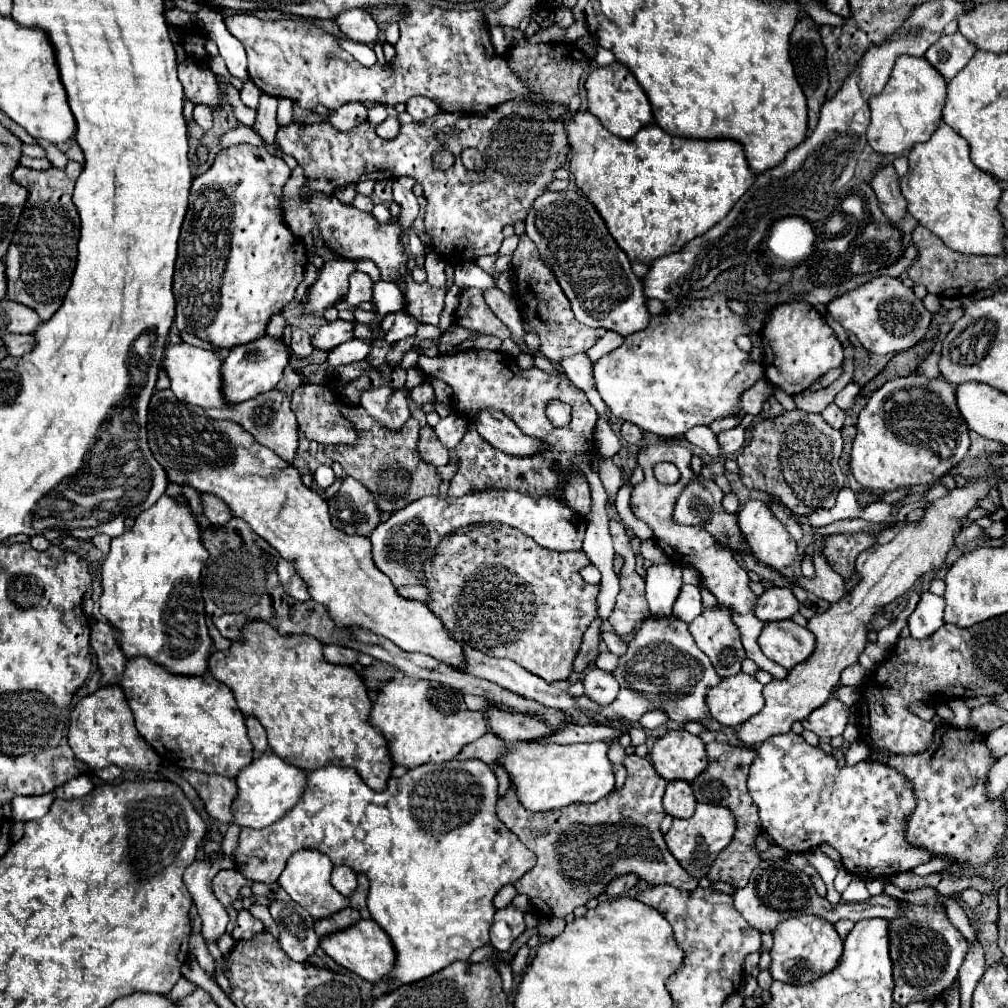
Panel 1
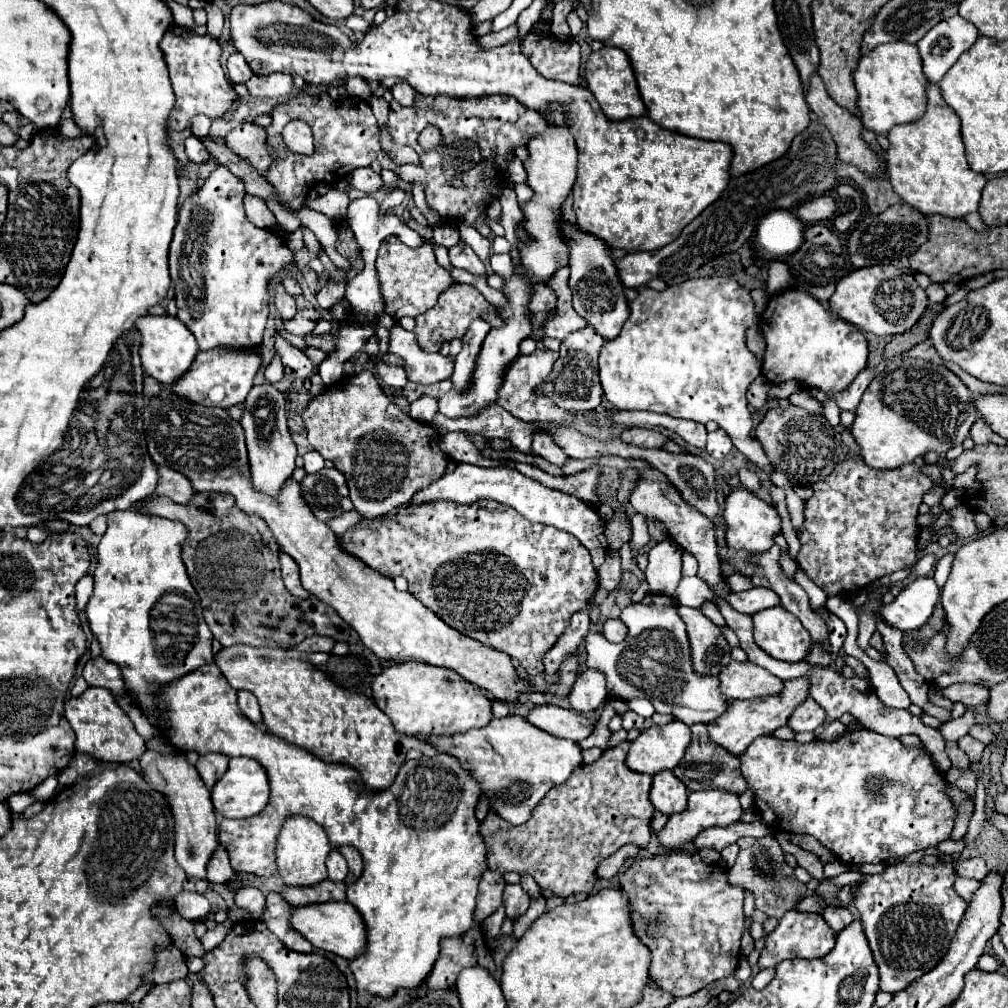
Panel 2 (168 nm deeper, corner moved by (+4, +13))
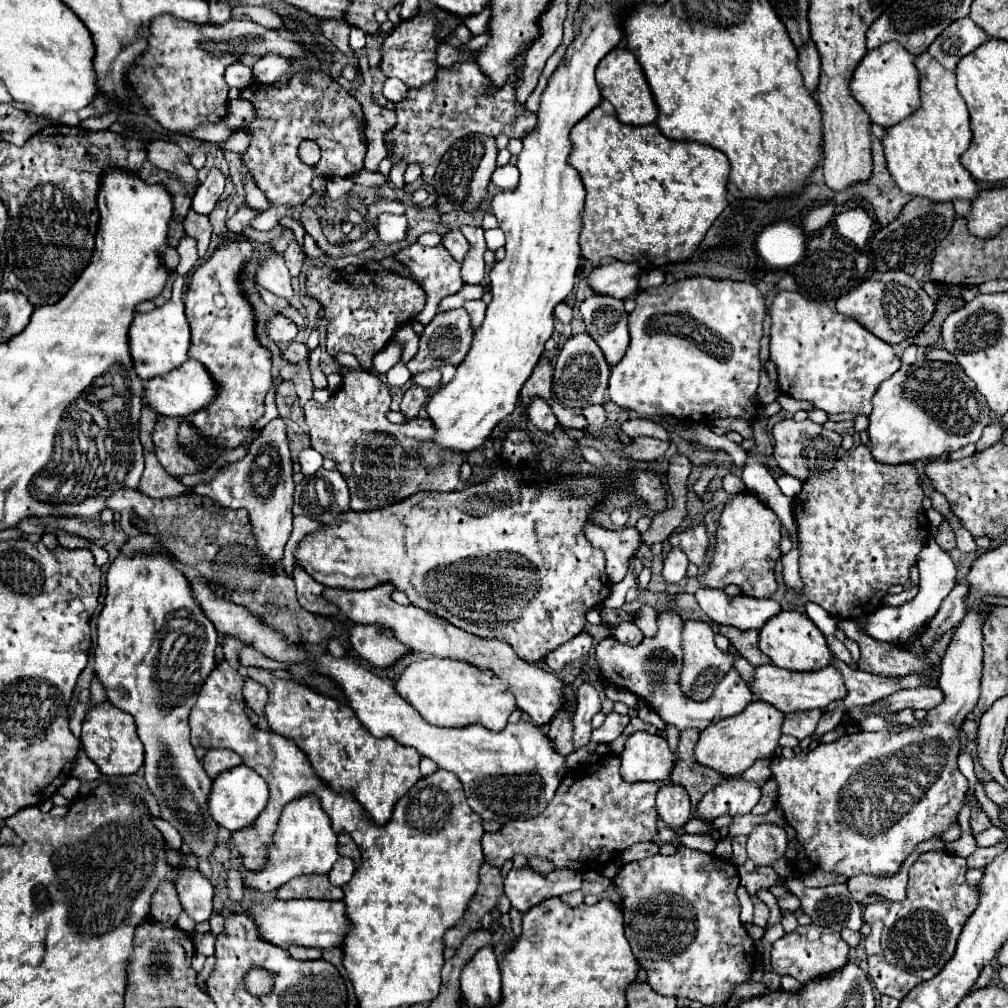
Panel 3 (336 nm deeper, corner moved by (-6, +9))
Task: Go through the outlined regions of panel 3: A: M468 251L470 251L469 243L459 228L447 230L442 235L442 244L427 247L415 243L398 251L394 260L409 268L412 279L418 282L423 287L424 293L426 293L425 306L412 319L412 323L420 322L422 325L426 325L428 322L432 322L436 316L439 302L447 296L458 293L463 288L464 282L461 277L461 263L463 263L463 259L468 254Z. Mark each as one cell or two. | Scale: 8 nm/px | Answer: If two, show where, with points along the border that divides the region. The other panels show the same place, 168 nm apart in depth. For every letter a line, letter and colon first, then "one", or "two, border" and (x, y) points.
A: two, border (441, 245), (450, 254), (460, 263)

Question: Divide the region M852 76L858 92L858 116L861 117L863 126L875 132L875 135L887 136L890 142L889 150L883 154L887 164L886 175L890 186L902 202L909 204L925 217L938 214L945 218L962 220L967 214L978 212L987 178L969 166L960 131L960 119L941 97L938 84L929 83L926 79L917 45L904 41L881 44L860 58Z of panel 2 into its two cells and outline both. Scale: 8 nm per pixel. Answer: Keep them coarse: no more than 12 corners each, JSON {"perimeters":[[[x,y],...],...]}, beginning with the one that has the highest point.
{"perimeters":[[[881,44],[852,76],[875,135],[925,115],[930,83],[916,44]],[[928,84],[927,110],[894,126],[886,172],[928,217],[978,212],[987,184],[960,119]]]}

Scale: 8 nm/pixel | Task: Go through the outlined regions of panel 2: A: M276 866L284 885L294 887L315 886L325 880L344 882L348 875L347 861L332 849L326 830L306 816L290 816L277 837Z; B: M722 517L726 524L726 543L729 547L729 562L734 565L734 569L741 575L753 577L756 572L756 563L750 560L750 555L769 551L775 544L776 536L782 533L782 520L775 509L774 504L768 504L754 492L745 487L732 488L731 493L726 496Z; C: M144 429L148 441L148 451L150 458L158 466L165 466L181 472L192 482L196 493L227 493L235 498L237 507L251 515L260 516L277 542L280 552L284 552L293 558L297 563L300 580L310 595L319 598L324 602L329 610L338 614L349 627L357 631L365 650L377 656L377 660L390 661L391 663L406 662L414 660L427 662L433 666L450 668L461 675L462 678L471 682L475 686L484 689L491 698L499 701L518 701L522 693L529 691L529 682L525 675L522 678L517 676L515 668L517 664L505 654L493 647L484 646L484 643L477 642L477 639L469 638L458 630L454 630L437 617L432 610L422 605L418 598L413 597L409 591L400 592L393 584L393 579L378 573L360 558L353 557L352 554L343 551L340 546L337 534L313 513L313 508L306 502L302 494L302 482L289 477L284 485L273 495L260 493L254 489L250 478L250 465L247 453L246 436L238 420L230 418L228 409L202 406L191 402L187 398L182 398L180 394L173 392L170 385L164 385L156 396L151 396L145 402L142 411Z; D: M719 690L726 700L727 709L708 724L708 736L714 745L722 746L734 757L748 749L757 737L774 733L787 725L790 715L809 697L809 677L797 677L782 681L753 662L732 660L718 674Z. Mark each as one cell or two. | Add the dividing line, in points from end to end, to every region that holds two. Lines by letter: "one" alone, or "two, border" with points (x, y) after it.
A: two, border (332, 849), (325, 858), (328, 878)
B: one
C: one
D: two, border (784, 681), (777, 693), (755, 696), (745, 700), (733, 700), (728, 703)

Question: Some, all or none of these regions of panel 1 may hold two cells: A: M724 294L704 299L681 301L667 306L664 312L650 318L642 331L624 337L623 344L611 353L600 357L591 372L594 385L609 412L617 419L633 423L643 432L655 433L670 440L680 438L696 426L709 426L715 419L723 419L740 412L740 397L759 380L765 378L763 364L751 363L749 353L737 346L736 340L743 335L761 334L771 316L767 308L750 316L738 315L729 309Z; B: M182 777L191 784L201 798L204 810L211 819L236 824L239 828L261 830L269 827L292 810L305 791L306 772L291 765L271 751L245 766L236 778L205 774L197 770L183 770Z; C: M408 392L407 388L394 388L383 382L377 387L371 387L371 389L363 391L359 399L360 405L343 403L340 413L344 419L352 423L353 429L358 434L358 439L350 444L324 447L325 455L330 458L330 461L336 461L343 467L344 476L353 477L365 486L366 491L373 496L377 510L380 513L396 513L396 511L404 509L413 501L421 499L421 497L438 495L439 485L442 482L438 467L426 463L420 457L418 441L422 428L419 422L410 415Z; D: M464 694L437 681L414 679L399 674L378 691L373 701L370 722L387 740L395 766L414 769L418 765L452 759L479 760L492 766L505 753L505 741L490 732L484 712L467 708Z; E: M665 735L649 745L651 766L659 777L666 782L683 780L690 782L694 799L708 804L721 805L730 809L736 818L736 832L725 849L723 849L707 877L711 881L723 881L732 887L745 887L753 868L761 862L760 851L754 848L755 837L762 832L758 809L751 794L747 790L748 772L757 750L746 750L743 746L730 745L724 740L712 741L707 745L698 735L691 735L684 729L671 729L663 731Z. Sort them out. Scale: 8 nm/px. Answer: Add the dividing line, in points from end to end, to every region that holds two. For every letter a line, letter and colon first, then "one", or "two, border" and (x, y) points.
A: one
B: two, border (234, 778), (236, 788), (231, 804), (232, 820), (234, 823)
C: two, border (360, 403), (372, 416), (391, 429), (399, 427), (410, 415)
D: two, border (489, 732), (469, 742), (455, 758)
E: two, border (706, 745), (705, 757), (708, 762), (707, 765), (689, 781)

